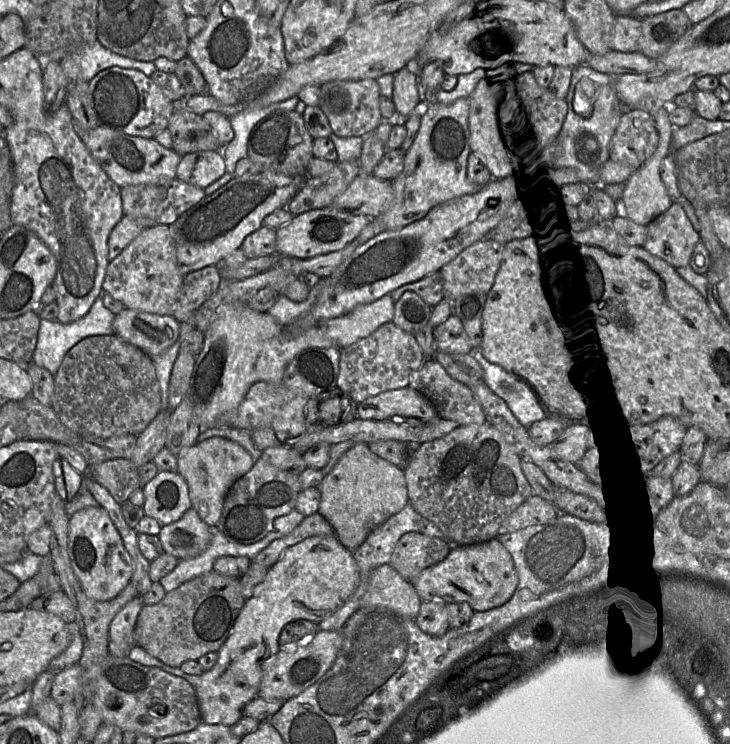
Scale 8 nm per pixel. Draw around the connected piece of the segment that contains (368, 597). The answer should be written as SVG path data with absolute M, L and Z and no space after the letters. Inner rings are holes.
M387 563L371 572L368 589L360 600L360 608L384 609L415 620L421 603L422 599L412 584Z

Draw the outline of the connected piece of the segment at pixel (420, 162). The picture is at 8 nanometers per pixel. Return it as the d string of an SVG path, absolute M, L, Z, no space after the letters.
M460 98L450 105L440 103L429 106L422 105L420 128L417 136L404 154L404 168L391 181L394 199L390 208L379 219L386 230L398 230L406 225L422 219L437 205L479 192L483 186L471 182L467 177L467 163L471 154L469 146L469 98Z

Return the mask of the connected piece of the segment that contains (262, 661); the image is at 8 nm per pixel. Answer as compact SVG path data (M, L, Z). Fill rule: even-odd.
M336 535L309 537L287 548L281 558L270 567L253 595L246 600L226 641L218 651L215 666L201 675L200 685L195 687L202 722L228 727L235 725L243 717L244 706L257 697L267 662L280 651L279 635L284 626L297 620L321 622L346 602L357 589L359 581L360 570L353 551L347 549Z

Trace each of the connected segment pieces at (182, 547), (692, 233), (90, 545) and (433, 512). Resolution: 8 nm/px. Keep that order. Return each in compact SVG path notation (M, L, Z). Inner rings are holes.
M193 507L177 521L163 525L158 537L164 552L179 560L191 559L202 554L212 540L210 527Z
M680 202L671 207L647 225L647 239L642 246L670 266L689 266L695 246L700 241L697 232Z
M87 507L70 516L67 553L74 574L93 600L113 599L132 579L134 564L131 555L109 514L102 508Z
M492 424L459 426L448 434L421 443L403 468L409 503L433 522L456 545L472 545L495 539L505 519L534 495L521 469L521 455Z

